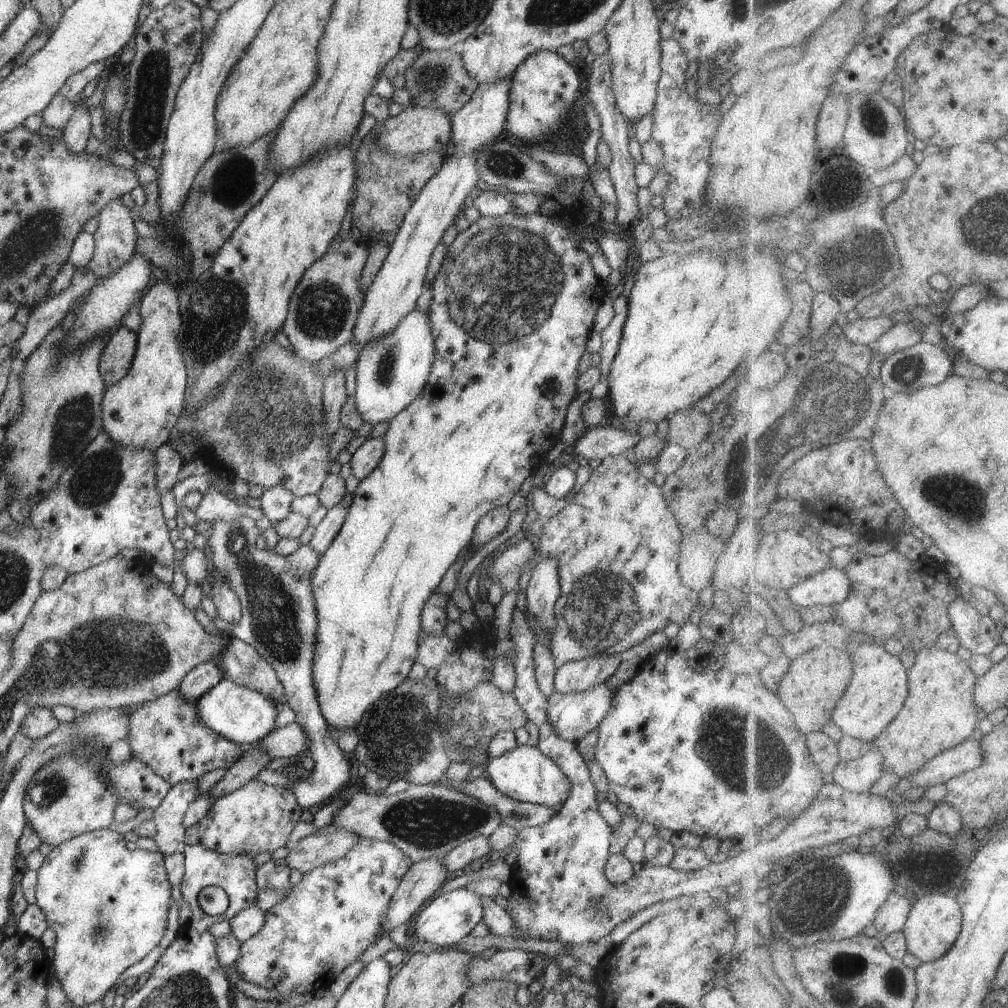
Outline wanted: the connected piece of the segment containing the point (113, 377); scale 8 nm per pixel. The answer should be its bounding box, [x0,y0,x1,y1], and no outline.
[99,325,137,386]

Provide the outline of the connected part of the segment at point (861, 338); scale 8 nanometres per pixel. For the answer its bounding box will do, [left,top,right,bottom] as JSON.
[845,316,896,345]

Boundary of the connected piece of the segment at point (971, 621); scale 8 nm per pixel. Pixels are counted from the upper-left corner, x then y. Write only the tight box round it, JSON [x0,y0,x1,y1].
[951,597,1003,656]

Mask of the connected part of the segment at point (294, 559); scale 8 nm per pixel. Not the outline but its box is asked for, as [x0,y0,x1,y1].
[205,516,354,811]

